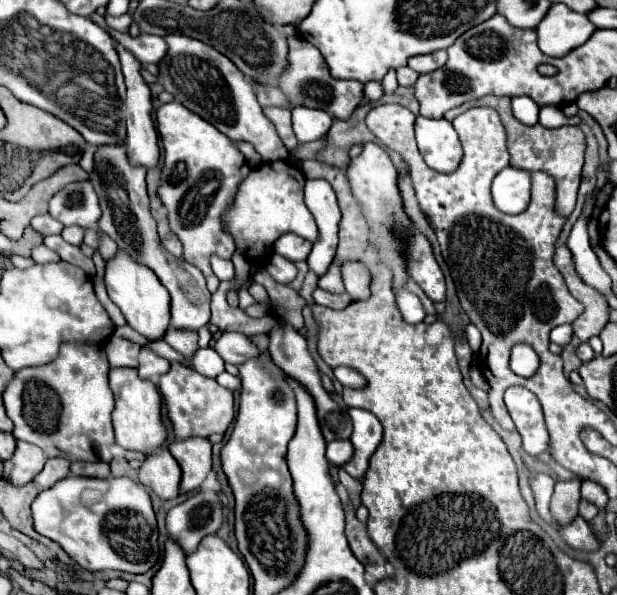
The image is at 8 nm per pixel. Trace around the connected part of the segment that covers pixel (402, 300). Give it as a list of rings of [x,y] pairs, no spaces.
[[[366,143],[362,155],[358,155],[356,159],[350,161],[346,173],[348,173],[348,179],[352,183],[352,193],[360,201],[360,205],[364,207],[364,213],[368,217],[368,225],[370,225],[370,231],[374,235],[374,245],[380,249],[382,259],[388,259],[388,263],[392,267],[396,303],[398,303],[398,309],[400,309],[404,321],[406,323],[422,323],[424,317],[426,317],[426,311],[424,311],[420,299],[402,287],[408,279],[402,249],[404,249],[406,239],[408,239],[408,235],[414,227],[412,227],[412,221],[408,219],[408,215],[404,213],[402,197],[400,197],[400,191],[398,191],[398,185],[396,185],[396,175],[398,173],[394,169],[386,149],[382,149],[376,143]]]

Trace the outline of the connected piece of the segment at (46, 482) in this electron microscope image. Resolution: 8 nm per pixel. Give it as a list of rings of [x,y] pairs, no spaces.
[[[56,457],[56,459],[48,459],[44,469],[34,477],[34,483],[40,489],[50,489],[58,479],[64,479],[70,475],[70,461]]]

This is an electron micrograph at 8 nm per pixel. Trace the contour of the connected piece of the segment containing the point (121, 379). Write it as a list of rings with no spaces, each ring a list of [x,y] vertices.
[[[118,367],[118,369],[110,369],[110,387],[116,399],[116,407],[112,411],[116,443],[124,449],[140,451],[144,455],[162,447],[168,431],[162,421],[162,395],[156,389],[156,385],[152,381],[142,381],[136,369]]]

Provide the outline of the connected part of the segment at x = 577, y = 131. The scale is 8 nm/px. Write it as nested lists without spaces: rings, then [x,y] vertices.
[[[480,97],[476,99],[474,103],[464,103],[456,109],[450,109],[444,119],[452,121],[454,117],[458,117],[458,113],[464,113],[468,111],[470,107],[480,107],[480,105],[486,105],[486,107],[494,107],[500,117],[502,117],[502,123],[508,131],[508,151],[510,151],[510,165],[514,167],[522,167],[526,171],[546,171],[550,173],[554,179],[556,179],[556,209],[568,217],[572,211],[574,211],[574,205],[576,205],[576,195],[578,195],[578,187],[580,187],[580,173],[582,173],[582,165],[584,165],[584,149],[586,149],[586,137],[582,133],[580,127],[570,127],[570,125],[564,125],[564,127],[558,127],[558,129],[546,129],[542,127],[540,123],[528,127],[524,123],[520,123],[514,115],[512,115],[512,105],[510,105],[510,99],[508,97]]]

